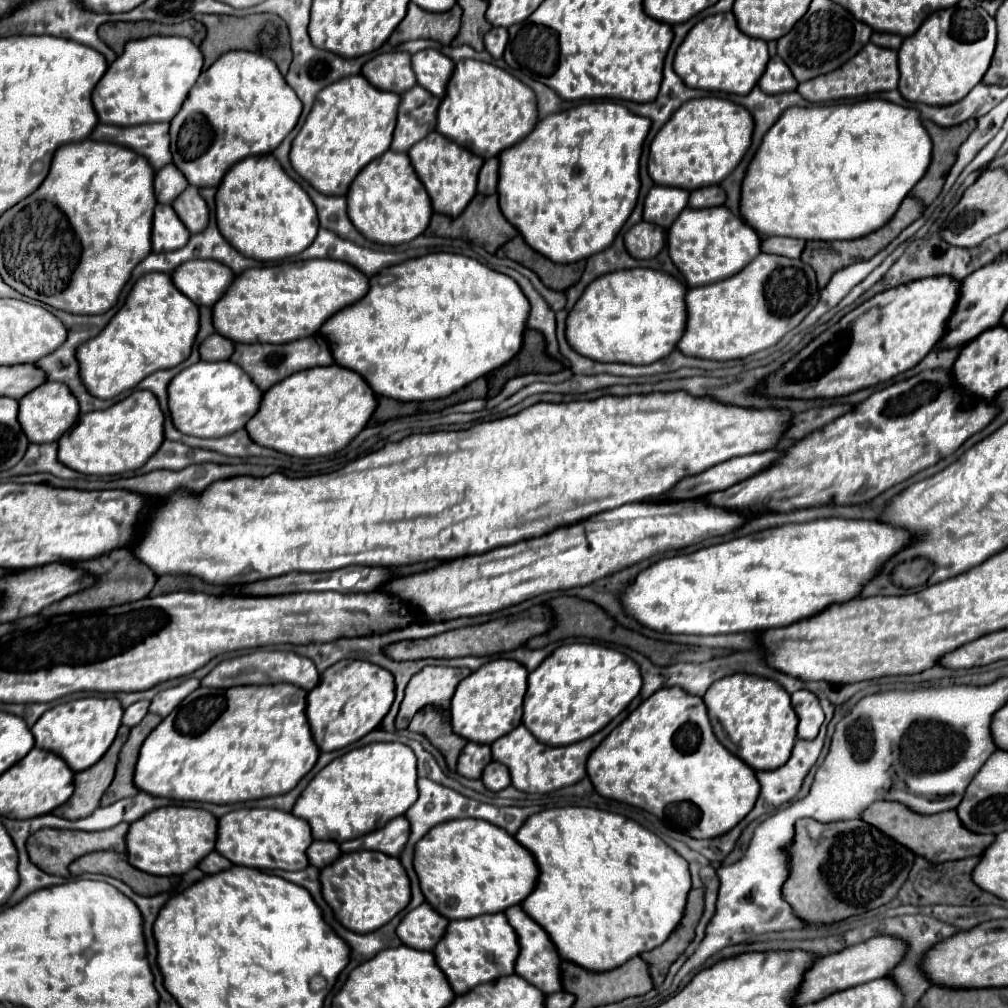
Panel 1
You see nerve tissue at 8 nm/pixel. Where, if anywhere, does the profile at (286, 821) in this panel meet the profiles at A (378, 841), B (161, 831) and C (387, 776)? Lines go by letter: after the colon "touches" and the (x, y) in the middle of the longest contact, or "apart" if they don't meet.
A: apart
B: touches (216, 834)
C: touches (306, 822)

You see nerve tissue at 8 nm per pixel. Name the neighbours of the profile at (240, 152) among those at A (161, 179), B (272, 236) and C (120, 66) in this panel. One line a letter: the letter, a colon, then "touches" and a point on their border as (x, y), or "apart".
A: touches (180, 172)
B: touches (241, 161)
C: touches (186, 96)

